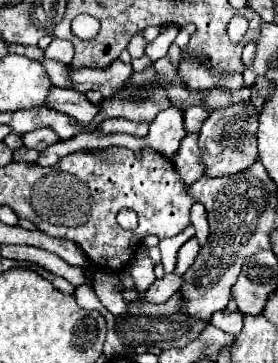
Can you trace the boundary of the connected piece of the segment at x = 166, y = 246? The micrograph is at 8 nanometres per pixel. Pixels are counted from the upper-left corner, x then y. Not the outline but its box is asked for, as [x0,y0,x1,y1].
[158,226,194,272]

